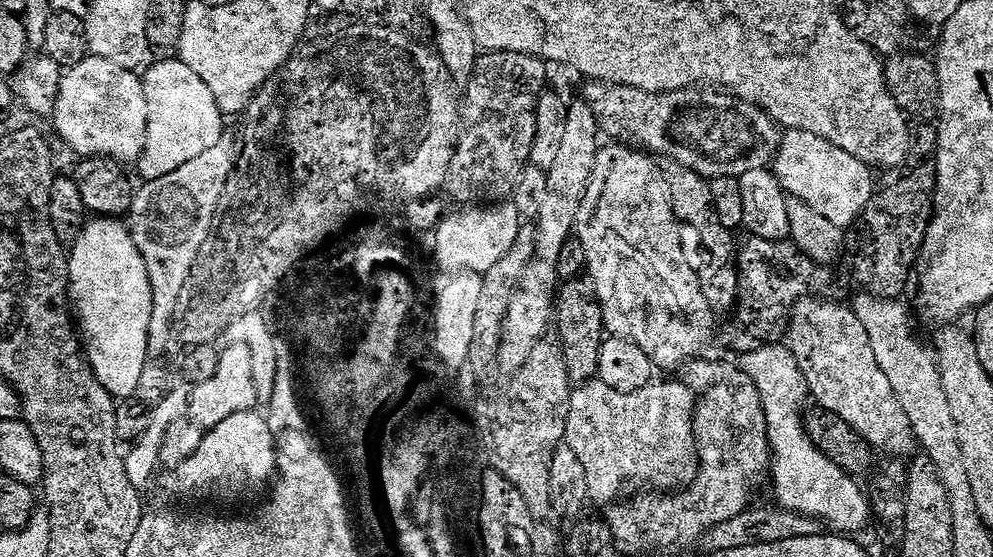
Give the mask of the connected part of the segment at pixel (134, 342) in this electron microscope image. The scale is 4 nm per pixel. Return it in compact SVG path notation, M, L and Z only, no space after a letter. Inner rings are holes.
M96 218L91 222L83 225L80 237L76 240L76 245L70 248L70 255L68 256L68 294L70 297L70 308L76 317L78 324L84 328L84 333L88 337L88 346L84 349L84 356L86 357L87 365L92 369L96 377L96 381L100 383L109 395L115 398L117 395L125 396L132 392L136 387L137 377L140 376L140 367L144 359L147 357L148 331L150 330L150 318L152 312L152 283L148 277L148 271L144 265L142 254L135 244L132 252L124 252L124 248L120 248L120 223L116 218Z

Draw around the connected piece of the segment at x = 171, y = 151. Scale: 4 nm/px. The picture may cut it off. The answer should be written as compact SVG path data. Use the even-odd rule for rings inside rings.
M160 63L142 76L144 101L148 104L148 141L144 144L144 155L140 157L138 167L144 182L161 180L166 174L174 174L178 166L194 162L194 158L218 144L226 131L225 121L208 89L201 84L187 88L182 81L172 77L168 68L167 63Z

